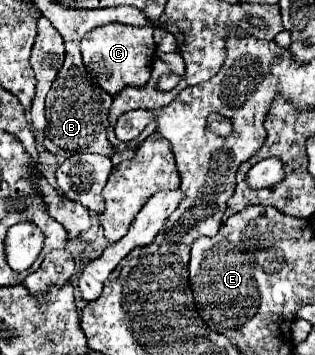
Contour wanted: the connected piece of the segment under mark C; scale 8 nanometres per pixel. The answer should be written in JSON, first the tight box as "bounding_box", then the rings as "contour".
{"bounding_box":[81,24,155,96],"contour":[[[105,24],[91,30],[81,40],[83,64],[87,74],[111,96],[119,94],[123,88],[141,88],[151,78],[151,64],[155,58],[153,26],[125,26],[125,24]]]}

